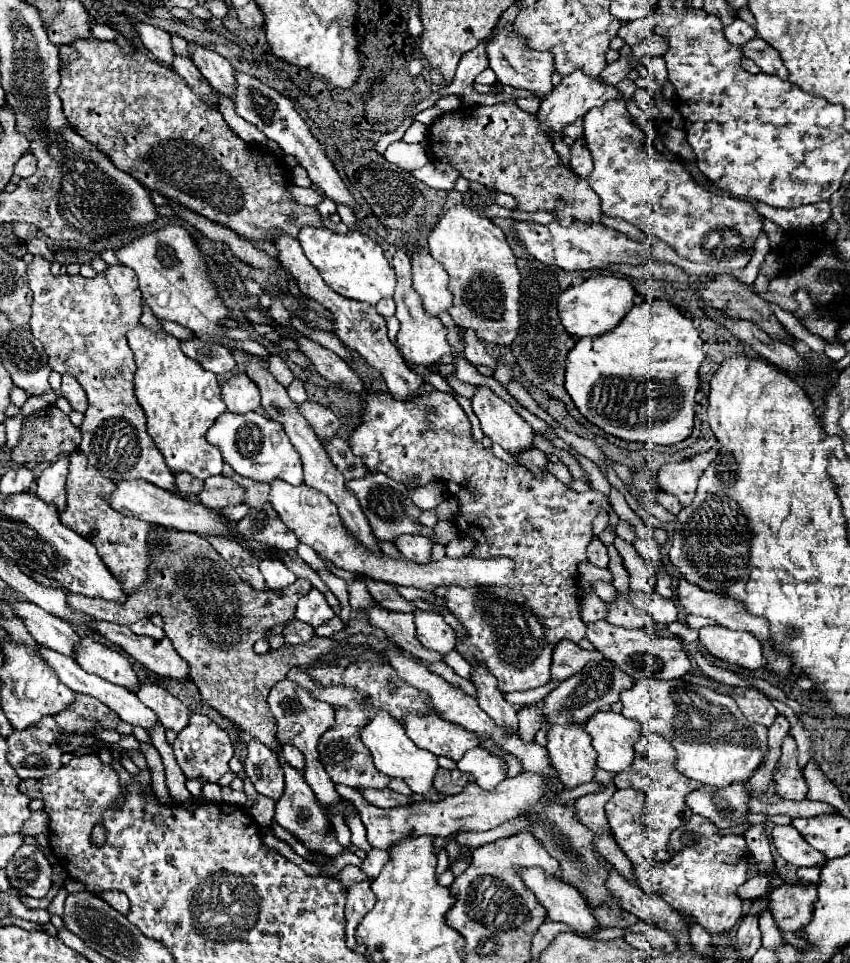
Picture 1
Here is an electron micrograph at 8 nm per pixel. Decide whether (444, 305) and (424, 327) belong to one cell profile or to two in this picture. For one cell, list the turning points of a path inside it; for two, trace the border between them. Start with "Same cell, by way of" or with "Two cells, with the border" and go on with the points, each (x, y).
Two cells, with the border (401, 245), (406, 247), (407, 251), (410, 251), (412, 257), (412, 286), (422, 299), (424, 312), (428, 316), (439, 318)

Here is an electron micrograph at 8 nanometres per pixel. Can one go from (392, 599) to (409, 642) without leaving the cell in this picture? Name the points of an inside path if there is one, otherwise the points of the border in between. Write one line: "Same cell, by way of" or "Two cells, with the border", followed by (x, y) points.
Two cells, with the border (379, 605), (394, 612), (414, 614)

